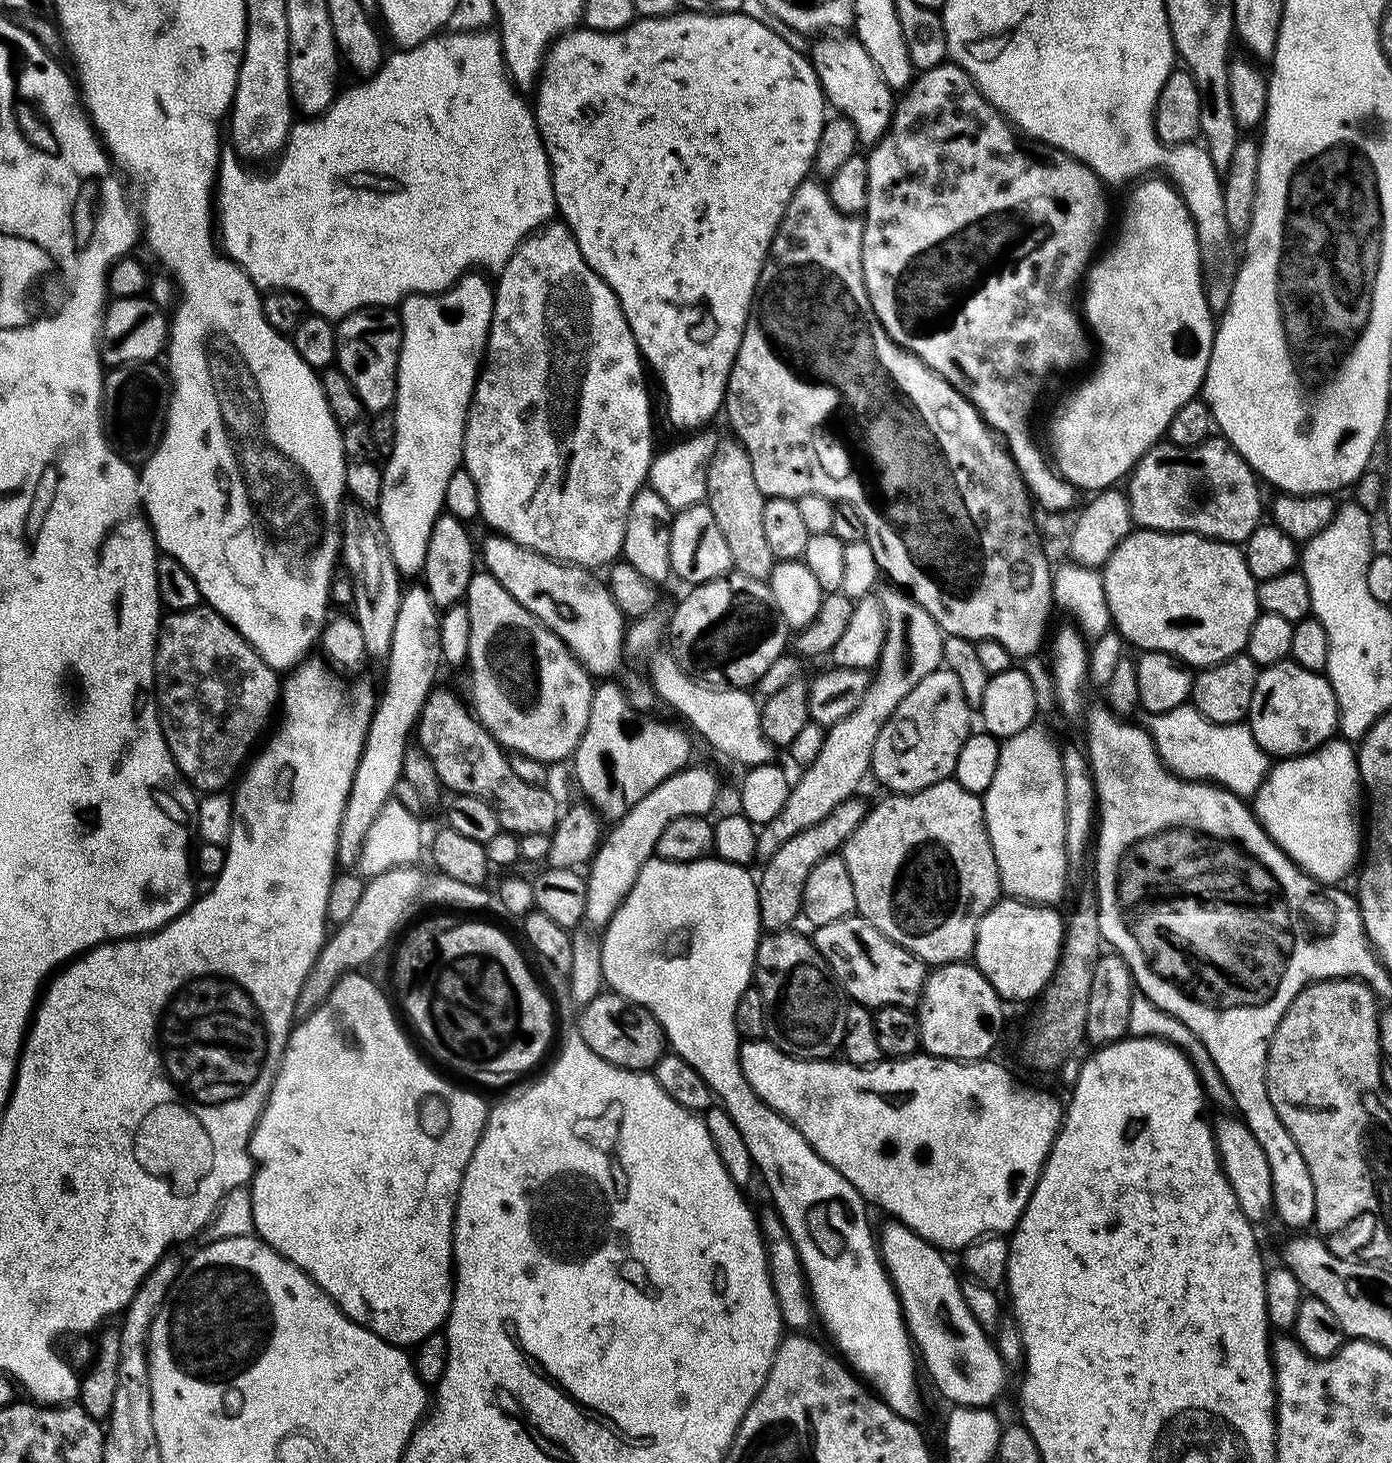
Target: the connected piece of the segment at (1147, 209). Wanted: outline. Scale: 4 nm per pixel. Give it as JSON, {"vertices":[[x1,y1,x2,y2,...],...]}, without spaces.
{"vertices":[[1144,178,1133,188,1136,189,1129,194,1128,201,1124,204,1124,217,1120,220,1120,224,1124,229,1121,230,1120,237,1108,249,1105,247,1099,253,1098,259,1089,267,1086,279,1082,284,1082,316,1090,329,1091,335,1094,337,1095,343,1096,340,1100,343,1100,361,1097,362,1096,369,1092,372,1092,377,1089,380,1082,381,1065,398,1064,405,1057,410,1056,417,1052,420,1052,429,1048,432,1048,440,1052,443,1052,452,1050,448,1051,461,1056,471,1065,480,1069,480,1077,490,1084,490,1084,488,1108,490,1113,486,1119,485,1116,483,1120,479,1121,483,1135,468,1136,463,1151,448,1155,448,1157,444,1165,439,1170,426,1170,418,1174,418,1174,410,1178,410,1178,406,1182,406,1186,402,1197,399,1198,393,1203,389,1204,375,1208,369,1212,343,1216,337,1214,313,1208,308,1206,280,1200,277,1202,261,1200,259,1199,240,1195,234,1195,224,1191,220,1190,212,1183,204,1182,197,1176,192,1172,184,1164,178]]}

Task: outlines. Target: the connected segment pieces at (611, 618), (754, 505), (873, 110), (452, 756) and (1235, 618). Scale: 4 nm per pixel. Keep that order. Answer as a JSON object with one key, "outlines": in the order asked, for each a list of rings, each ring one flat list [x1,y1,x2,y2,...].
{"outlines":[[[488,534,478,548,478,556,482,561,483,571,495,578,502,590,510,594,519,604,526,606,534,618,538,618,560,641,568,647,568,651,583,664,585,670,596,678,612,678,620,668,620,659,626,656,624,637,626,635,626,618,618,610,614,598,610,594,607,583,596,577,595,571,581,568,575,564,565,564,558,560,549,560,540,552,530,550,518,542,499,534]],[[721,439,717,443,714,458,710,458,706,474,706,503,714,514,714,522,718,522,718,530,722,530,722,538,726,538,733,569,755,580,767,581,772,567,778,561,770,550,770,542,766,542,766,529,762,523,762,506,766,498,754,483,750,454,746,454,739,440,727,439]],[[824,34,810,51,810,59,820,79,825,101,832,102,836,96,836,109,845,116,856,130,861,145,878,144,888,134,894,119,894,89,884,80,884,75,874,66,870,54,856,41,852,34]],[[437,686,426,698,420,719,416,721,414,740,433,763,434,772,449,793,482,798,494,810,501,829,518,837,526,834,549,834,562,815,551,787,522,782,514,774,509,753,480,725,476,713,448,688]],[[1140,528,1129,532,1126,538,1122,538,1122,542,1118,542,1118,546,1110,554,1108,561,1104,563,1102,575,1106,590,1106,606,1112,615,1115,631,1119,632,1131,647,1133,644,1136,650,1165,652,1175,656,1185,665,1199,670,1209,668,1211,664,1217,664,1231,656,1239,656,1247,649,1250,626,1254,626,1256,617,1260,612,1260,603,1256,597,1258,581,1250,574,1250,566,1246,566,1246,558,1237,545,1228,544,1224,540,1211,540,1208,536,1199,536,1193,532,1156,532,1152,528]]]}

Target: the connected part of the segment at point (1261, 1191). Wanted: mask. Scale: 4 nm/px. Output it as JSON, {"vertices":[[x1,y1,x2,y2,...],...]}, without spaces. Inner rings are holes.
{"vertices":[[1232,1114,1217,1115,1217,1120,1214,1120,1214,1135,1216,1138,1216,1153,1220,1155,1220,1164,1224,1167,1224,1176,1230,1182,1230,1190,1234,1190,1234,1198,1238,1198,1238,1206,1242,1206,1242,1214,1246,1214,1246,1218,1253,1222,1264,1220,1269,1215,1273,1215,1274,1209,1272,1203,1274,1202,1274,1182,1270,1182,1270,1162,1266,1162,1266,1150,1262,1150,1262,1146,1258,1146,1258,1138,1254,1138,1254,1134,1250,1134,1250,1130,1244,1125,1243,1119,1237,1118]]}

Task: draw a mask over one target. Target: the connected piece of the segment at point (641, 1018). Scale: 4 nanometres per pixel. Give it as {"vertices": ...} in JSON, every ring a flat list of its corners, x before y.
{"vertices":[[611,990,601,991,600,995,583,1005,579,1009,580,1025,578,1031,580,1039,584,1041,584,1047,589,1048,593,1056,598,1057,601,1062,606,1064,616,1064,619,1068,630,1068,633,1070,651,1070,662,1058,666,1051,666,1041,664,1031,660,1023,650,1014,648,1008,643,1008,641,1004,636,1004,633,1000,627,1000,624,996]]}

